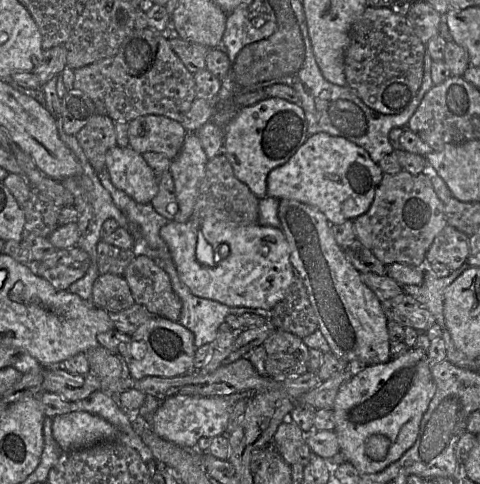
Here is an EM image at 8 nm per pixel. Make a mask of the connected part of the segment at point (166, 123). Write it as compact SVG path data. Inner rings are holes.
M149 114L128 122L129 146L139 154L157 152L173 160L187 134L183 125L163 115Z

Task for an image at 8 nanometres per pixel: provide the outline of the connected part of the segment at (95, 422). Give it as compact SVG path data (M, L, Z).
M70 411L53 417L52 434L62 451L117 439L117 430L112 424L85 411Z

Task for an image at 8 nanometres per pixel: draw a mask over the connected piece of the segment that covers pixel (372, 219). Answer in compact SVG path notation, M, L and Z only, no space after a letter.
M401 170L396 174L383 174L373 202L366 213L353 219L356 239L363 243L385 265L402 263L413 266L424 266L426 253L434 238L448 225L444 204L437 197L430 178L423 172L411 173Z

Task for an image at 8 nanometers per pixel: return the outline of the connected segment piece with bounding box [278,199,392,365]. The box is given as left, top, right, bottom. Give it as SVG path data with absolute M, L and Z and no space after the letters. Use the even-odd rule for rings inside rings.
M281 199L278 206L280 229L290 247L290 262L306 287L311 305L317 317L320 331L327 340L331 351L344 362L359 361L365 365L387 363L392 357L390 338L381 301L361 280L361 273L345 256L343 249L336 242L331 223L315 206L293 200Z

